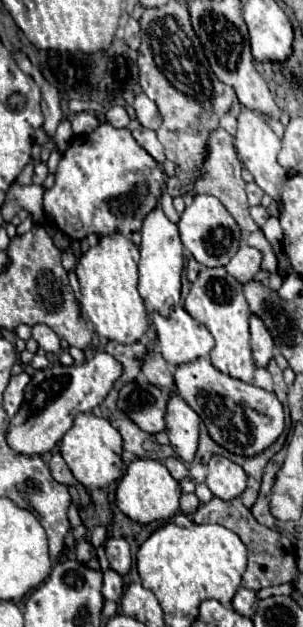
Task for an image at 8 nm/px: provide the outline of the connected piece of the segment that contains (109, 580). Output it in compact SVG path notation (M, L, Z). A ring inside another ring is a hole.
M111 568L103 570L103 596L105 596L105 600L119 602L121 594L123 594L123 578Z

